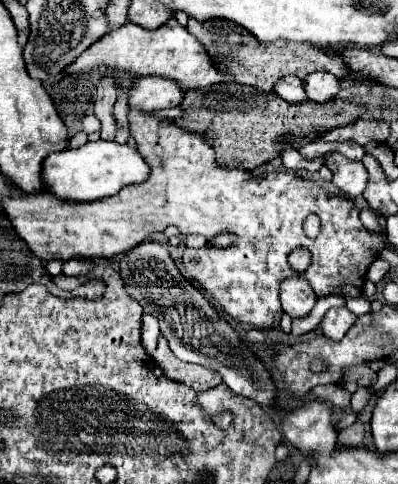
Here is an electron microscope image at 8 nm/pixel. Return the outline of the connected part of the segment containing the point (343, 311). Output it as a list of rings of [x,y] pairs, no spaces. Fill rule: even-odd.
[[[330,308],[322,318],[322,332],[324,336],[332,340],[342,340],[342,336],[348,332],[348,328],[356,322],[356,314],[352,314],[348,308]]]

